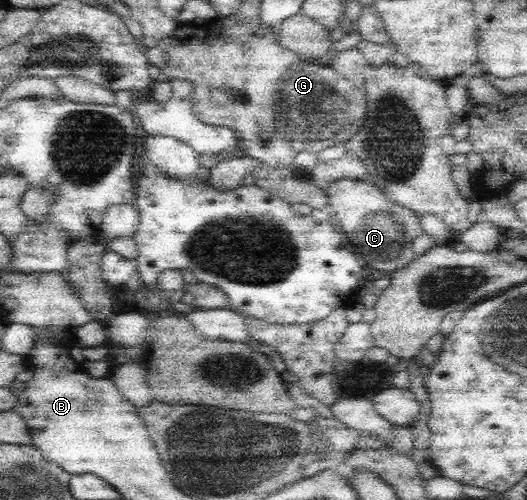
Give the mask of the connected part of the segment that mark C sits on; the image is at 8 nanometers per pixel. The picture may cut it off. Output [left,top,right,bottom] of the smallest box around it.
[326,177,422,274]

